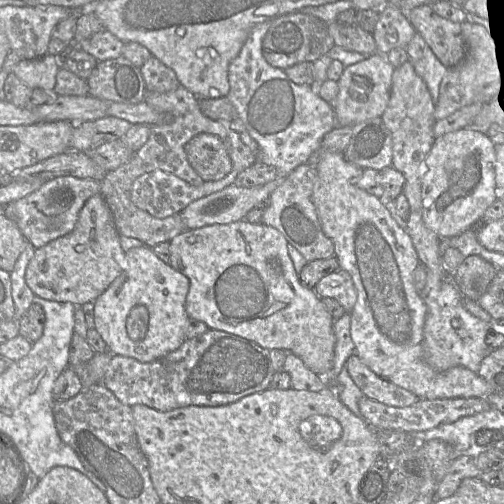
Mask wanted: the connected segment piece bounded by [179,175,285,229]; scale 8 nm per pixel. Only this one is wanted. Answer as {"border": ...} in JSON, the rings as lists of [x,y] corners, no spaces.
{"border":[[[277,175],[274,180],[252,188],[229,185],[191,202],[179,214],[188,229],[239,221],[254,206],[268,200],[284,178]]]}

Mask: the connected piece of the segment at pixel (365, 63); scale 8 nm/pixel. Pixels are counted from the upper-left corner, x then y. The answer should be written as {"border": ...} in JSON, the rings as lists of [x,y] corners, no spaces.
{"border":[[[379,52],[345,67],[337,81],[338,94],[332,102],[336,126],[353,126],[362,121],[382,116],[390,100],[394,70],[395,67],[386,56]]]}

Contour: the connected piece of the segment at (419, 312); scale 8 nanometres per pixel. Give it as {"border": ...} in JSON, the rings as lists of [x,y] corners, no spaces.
{"border":[[[320,151],[314,167],[317,177],[311,200],[323,233],[334,244],[335,257],[340,268],[350,274],[357,291],[357,300],[350,313],[350,336],[355,345],[354,354],[379,377],[410,391],[419,399],[487,398],[492,390],[479,373],[463,366],[436,371],[424,361],[422,339],[427,307],[413,281],[413,271],[420,261],[412,239],[397,224],[384,203],[357,186],[364,169],[349,162],[342,153],[331,151]]]}

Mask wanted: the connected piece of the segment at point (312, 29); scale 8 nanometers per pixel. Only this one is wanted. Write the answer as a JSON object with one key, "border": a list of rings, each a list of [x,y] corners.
{"border":[[[293,12],[272,20],[262,42],[262,53],[273,67],[286,69],[302,62],[314,62],[328,54],[334,45],[328,25],[321,19],[302,12]]]}

